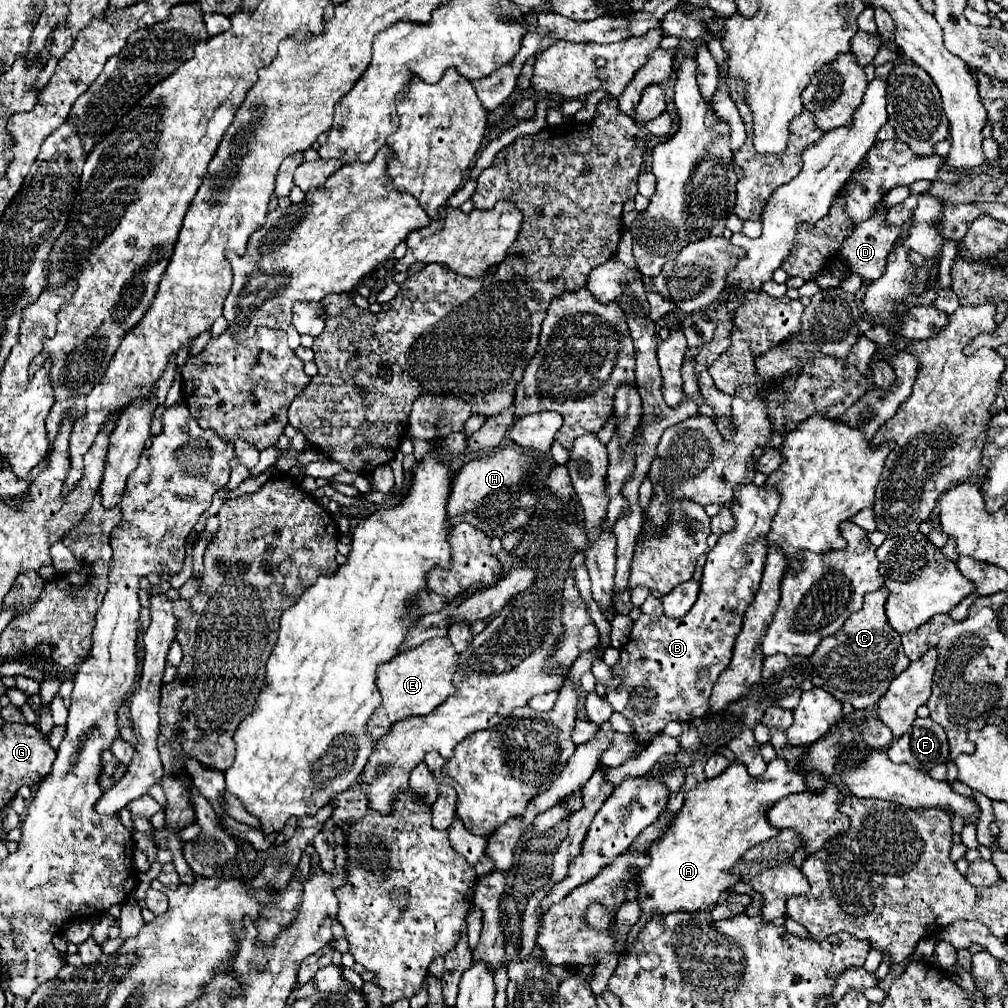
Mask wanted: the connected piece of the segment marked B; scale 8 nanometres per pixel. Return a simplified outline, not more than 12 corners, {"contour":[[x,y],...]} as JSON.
{"contour":[[736,485],[736,527],[678,619],[640,615],[606,701],[642,743],[706,715],[760,587],[780,493]]}

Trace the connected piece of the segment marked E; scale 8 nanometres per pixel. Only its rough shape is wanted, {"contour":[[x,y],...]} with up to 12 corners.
{"contour":[[450,637],[380,665],[382,705],[368,733],[382,739],[410,715],[456,695]]}

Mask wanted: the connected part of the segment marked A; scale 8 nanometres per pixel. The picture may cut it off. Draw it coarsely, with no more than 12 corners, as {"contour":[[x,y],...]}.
{"contour":[[840,719],[752,777],[734,761],[650,845],[640,907],[700,911],[780,833],[768,809],[860,753]]}

